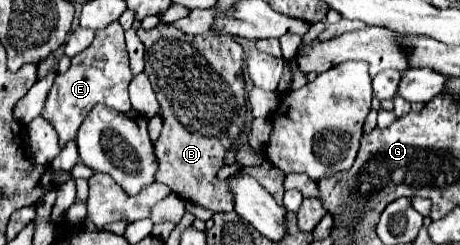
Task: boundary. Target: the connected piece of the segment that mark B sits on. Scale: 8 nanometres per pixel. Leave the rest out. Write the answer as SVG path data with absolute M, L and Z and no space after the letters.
M157 25L151 31L139 29L137 35L145 45L145 73L151 79L163 113L163 129L155 141L155 155L159 157L157 181L165 183L187 203L201 205L213 213L233 211L235 201L231 199L227 179L217 179L219 169L225 165L227 153L239 143L239 135L243 135L247 129L247 101L243 81L245 61L231 59L231 35L215 31L203 35L185 35L171 25Z

